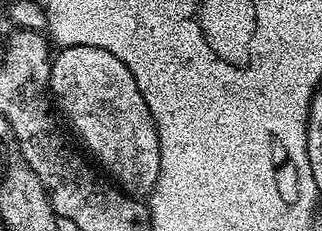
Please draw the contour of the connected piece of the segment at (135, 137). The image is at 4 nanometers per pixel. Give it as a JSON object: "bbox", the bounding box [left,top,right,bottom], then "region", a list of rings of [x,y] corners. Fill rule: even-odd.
{"bbox":[50,47,161,199],"region":[[[101,47],[60,48],[51,63],[50,94],[58,112],[67,116],[84,147],[95,152],[98,168],[114,184],[140,199],[153,192],[161,167],[157,127],[137,79],[117,55]]]}

